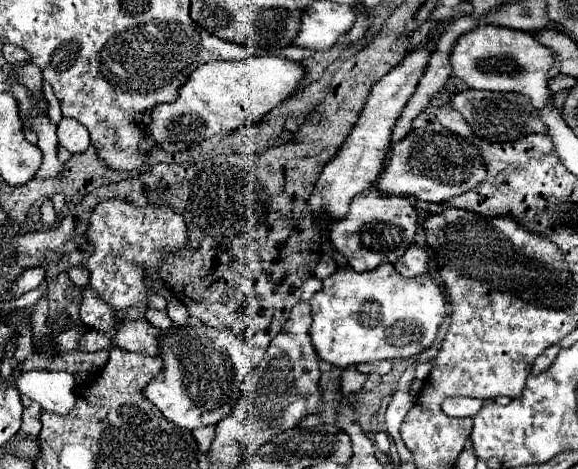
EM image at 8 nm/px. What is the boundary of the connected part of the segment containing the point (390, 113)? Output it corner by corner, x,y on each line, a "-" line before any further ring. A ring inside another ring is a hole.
453,19
439,21
437,27
435,27
435,31
431,33
431,37
427,39
425,45
411,49
405,55
405,59
393,71
389,71
385,77
381,77
373,85
369,97
365,101
365,107
363,107
363,111
359,115
357,127
353,127
353,131
349,133
349,139
345,139
341,151
325,165
325,169
321,171
321,175
319,175
317,183
315,183
315,189
313,189
311,197
309,197
309,207
313,209
313,213
317,217
319,217
319,209
321,207
327,207
329,209
329,215
331,215
331,221
333,219
343,219
347,215
347,211
349,211
351,199
357,193
361,193
363,189
369,189
369,185
379,179
379,175
383,171
383,165
381,163
383,163
383,157
385,157
385,153
389,149
391,131
393,131
397,119
401,117
401,113
403,113
409,97
415,93
417,83
419,83
421,75
427,69
429,57
435,51
435,43
437,43
439,35
443,33
445,25
451,23
451,21

